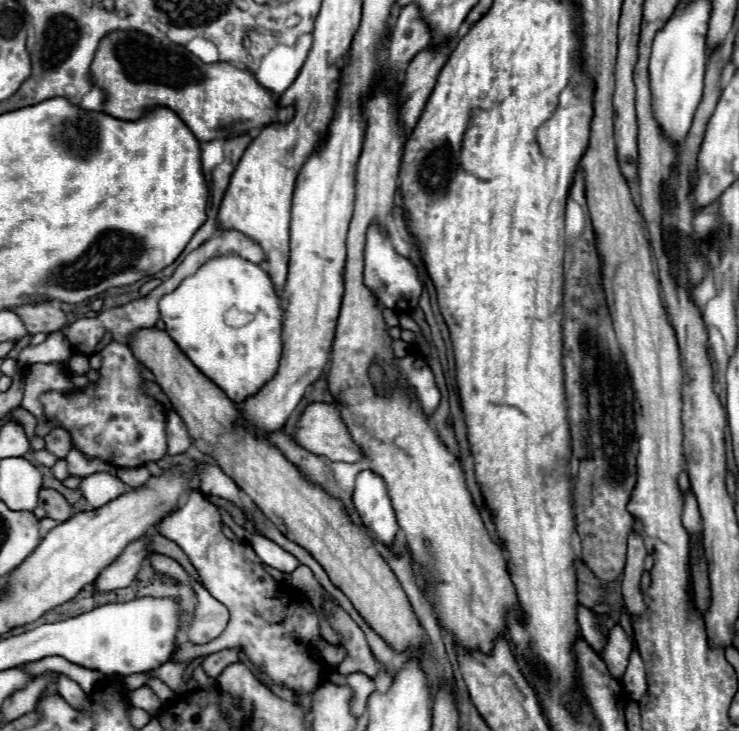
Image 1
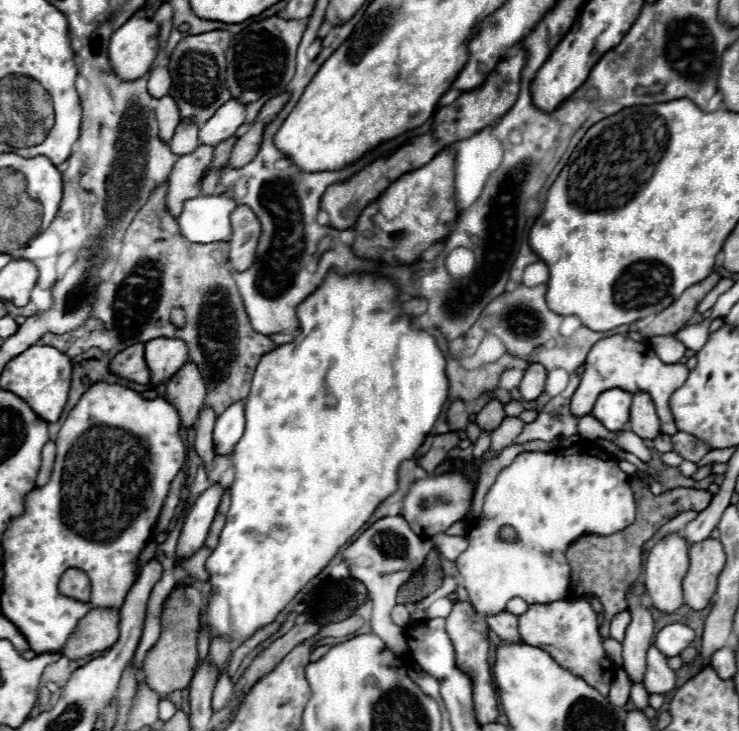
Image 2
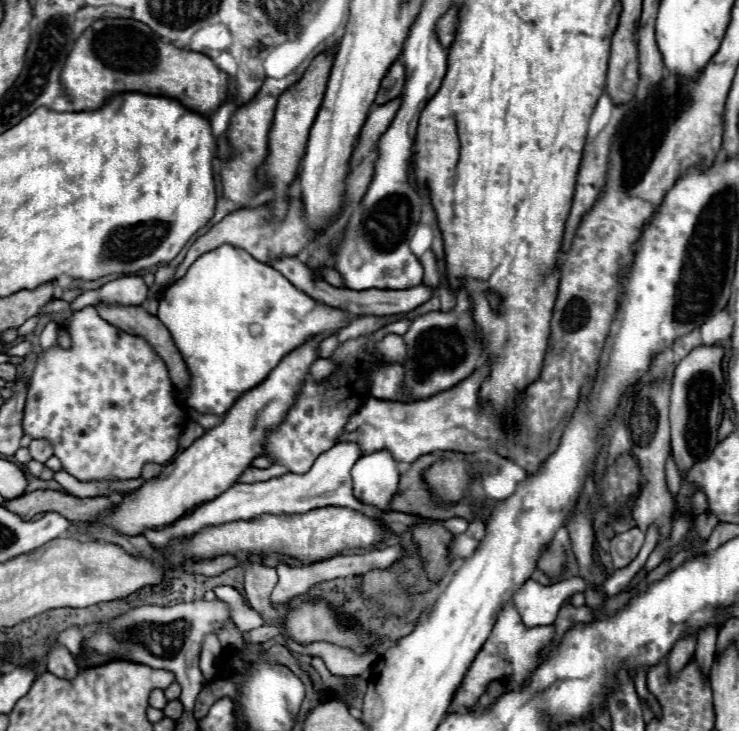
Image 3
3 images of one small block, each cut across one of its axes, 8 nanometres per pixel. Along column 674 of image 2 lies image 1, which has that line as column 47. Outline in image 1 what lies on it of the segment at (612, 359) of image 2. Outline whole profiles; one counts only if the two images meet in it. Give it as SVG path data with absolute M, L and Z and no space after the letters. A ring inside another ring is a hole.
M32 364L24 368L24 380L26 380L26 388L24 388L24 398L22 398L22 408L26 408L28 412L32 412L38 418L38 426L36 426L36 434L38 436L46 436L50 430L54 430L56 426L48 424L42 416L42 406L38 396L44 390L60 390L60 392L72 392L76 386L68 380L68 372L60 370L56 364Z

